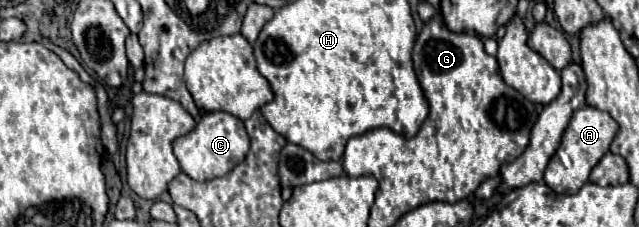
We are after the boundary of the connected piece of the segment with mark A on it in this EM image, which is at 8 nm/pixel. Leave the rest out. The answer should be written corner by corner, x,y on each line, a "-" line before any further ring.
596,107
578,109
572,115
572,119
562,135
560,147
556,149
554,157
550,159
550,163
546,167
544,183
556,193
576,193
580,189
580,185
584,185
588,181
588,175
596,167
600,157
604,157
604,153
610,149
610,143
612,143
616,131
618,131
618,123
608,113
604,113

